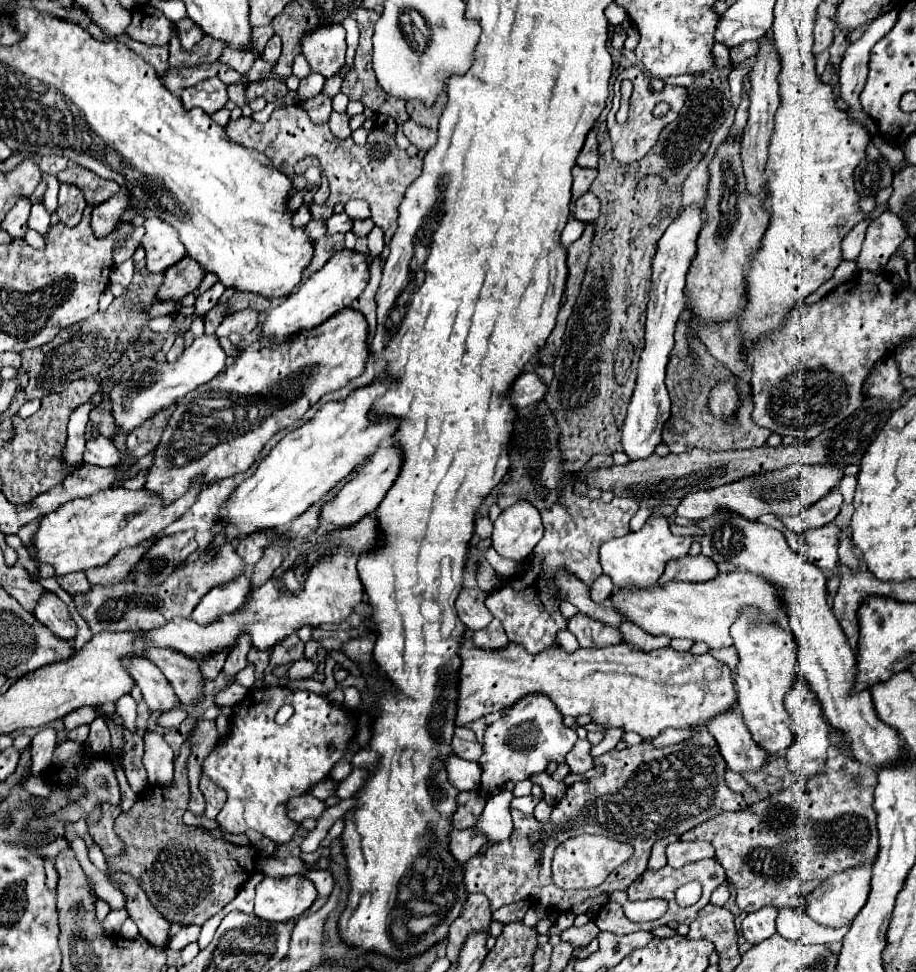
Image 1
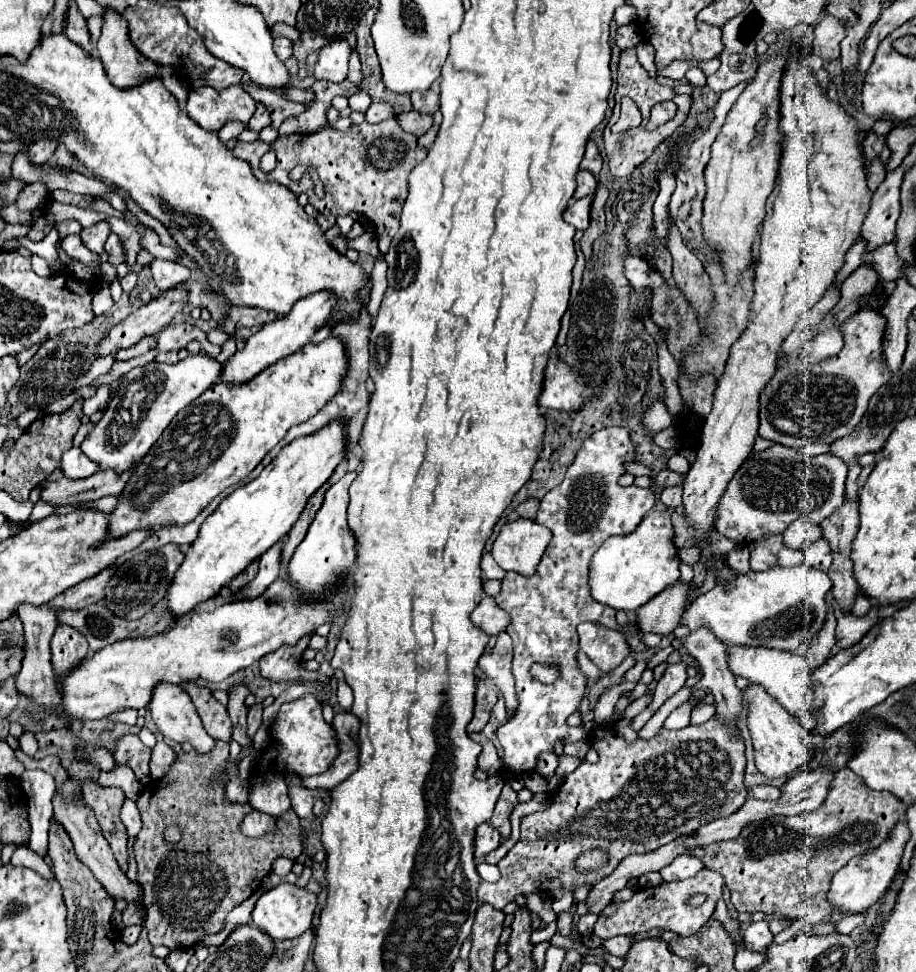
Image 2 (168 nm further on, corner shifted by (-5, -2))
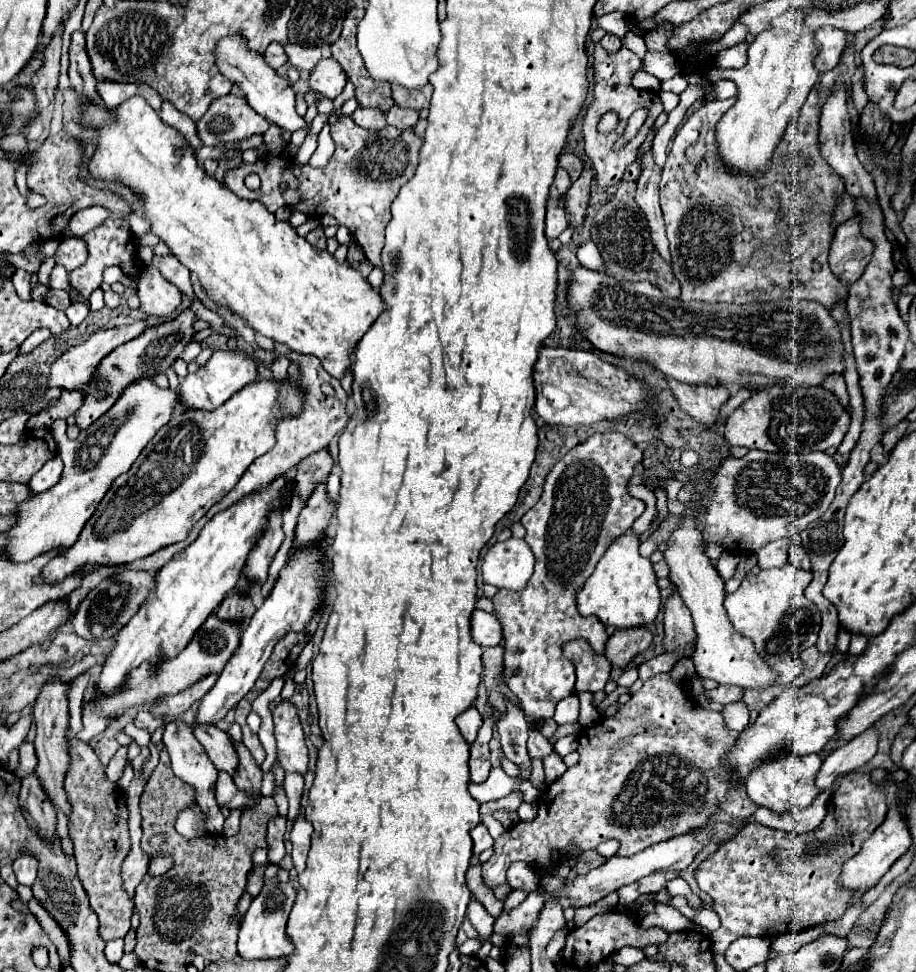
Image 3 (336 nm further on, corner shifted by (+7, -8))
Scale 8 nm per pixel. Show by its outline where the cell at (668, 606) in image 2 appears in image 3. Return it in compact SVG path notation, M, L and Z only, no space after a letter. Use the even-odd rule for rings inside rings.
M628 627L628 631L614 631L608 639L606 657L614 667L624 667L630 659L650 647L654 633L648 627Z

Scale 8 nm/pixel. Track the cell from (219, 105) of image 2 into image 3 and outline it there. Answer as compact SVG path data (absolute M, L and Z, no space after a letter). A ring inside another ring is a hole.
M228 93L212 101L206 115L196 121L196 127L204 145L216 145L220 141L246 139L254 133L264 133L270 123L262 115L256 115L244 97Z

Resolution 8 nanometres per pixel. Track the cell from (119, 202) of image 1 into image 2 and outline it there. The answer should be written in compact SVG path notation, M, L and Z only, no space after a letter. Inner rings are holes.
M102 221L102 223L96 223L96 225L88 227L88 229L82 229L80 239L82 239L86 249L100 255L104 251L104 241L106 241L108 233L110 233L110 227L108 227L106 221Z

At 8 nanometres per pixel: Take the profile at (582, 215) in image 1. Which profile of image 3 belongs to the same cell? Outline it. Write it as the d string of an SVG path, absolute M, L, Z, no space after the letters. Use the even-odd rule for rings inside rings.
M550 205L548 213L546 213L546 237L556 239L566 227L568 227L566 211L558 205Z

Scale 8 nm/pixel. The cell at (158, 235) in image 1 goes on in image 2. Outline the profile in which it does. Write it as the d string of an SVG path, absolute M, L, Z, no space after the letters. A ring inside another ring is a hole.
M154 259L150 263L150 271L154 275L154 283L160 291L168 291L168 289L176 289L184 283L188 283L192 271L180 263L174 261L164 261L164 259Z

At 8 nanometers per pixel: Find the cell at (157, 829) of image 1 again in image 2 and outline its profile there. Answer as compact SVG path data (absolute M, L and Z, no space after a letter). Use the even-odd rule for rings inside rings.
M216 741L216 749L208 753L208 757L196 757L196 753L180 753L172 763L170 771L152 783L148 783L140 797L138 809L142 815L142 831L134 843L134 855L138 863L138 883L144 891L144 907L146 907L146 929L152 945L166 945L170 951L194 947L204 935L218 933L224 929L226 915L248 899L262 883L262 879L270 873L270 865L276 857L284 855L288 859L296 859L302 853L300 841L300 819L288 809L284 815L276 817L276 829L262 837L246 837L240 831L240 821L252 813L252 805L238 805L228 801L226 797L226 761L230 757L230 747L224 741ZM176 823L184 829L184 837L180 843L170 845L164 841L162 831L166 825Z

